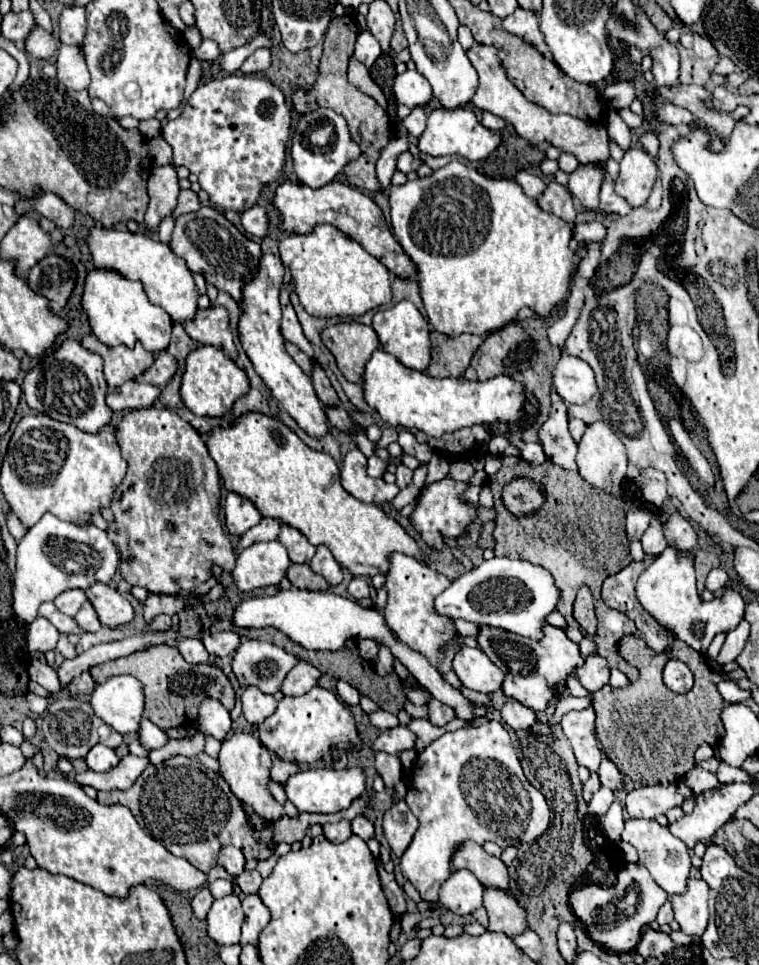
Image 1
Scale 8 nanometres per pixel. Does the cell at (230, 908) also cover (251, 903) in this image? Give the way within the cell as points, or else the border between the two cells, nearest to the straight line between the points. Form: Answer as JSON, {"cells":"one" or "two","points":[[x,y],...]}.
{"cells":"two","points":[[241,902],[245,914],[245,920],[241,925],[241,944]]}

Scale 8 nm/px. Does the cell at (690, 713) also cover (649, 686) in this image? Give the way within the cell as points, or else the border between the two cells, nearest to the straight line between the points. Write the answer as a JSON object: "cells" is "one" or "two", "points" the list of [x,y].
{"cells":"one","points":[[670,705]]}

